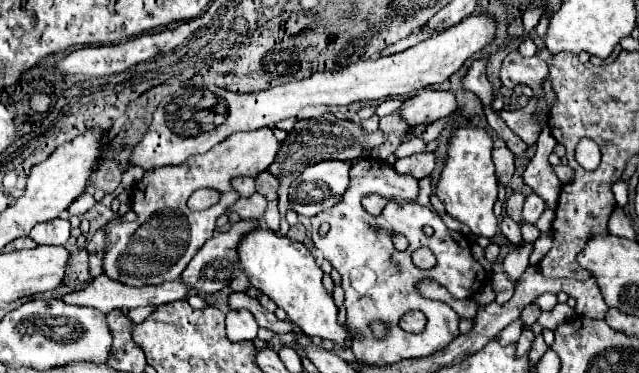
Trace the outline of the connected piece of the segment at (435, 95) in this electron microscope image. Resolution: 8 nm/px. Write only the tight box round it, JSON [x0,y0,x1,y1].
[399,90,457,128]

